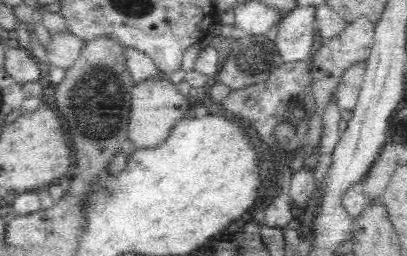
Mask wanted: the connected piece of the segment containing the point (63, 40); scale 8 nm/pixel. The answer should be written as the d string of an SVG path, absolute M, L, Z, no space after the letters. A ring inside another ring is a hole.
M67 30L50 32L50 48L46 51L48 65L51 68L61 68L65 71L71 68L78 59L84 41Z

